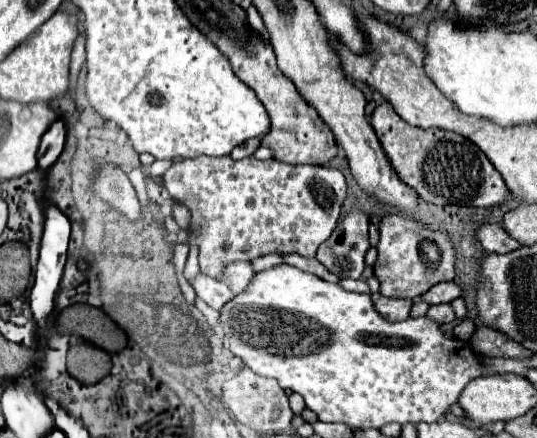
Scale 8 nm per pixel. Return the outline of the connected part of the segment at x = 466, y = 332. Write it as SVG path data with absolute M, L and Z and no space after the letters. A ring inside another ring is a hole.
M465 319L463 323L459 323L457 327L455 327L455 337L457 339L463 339L463 341L467 341L471 335L473 335L473 331L475 331L475 323L471 321L471 319Z

